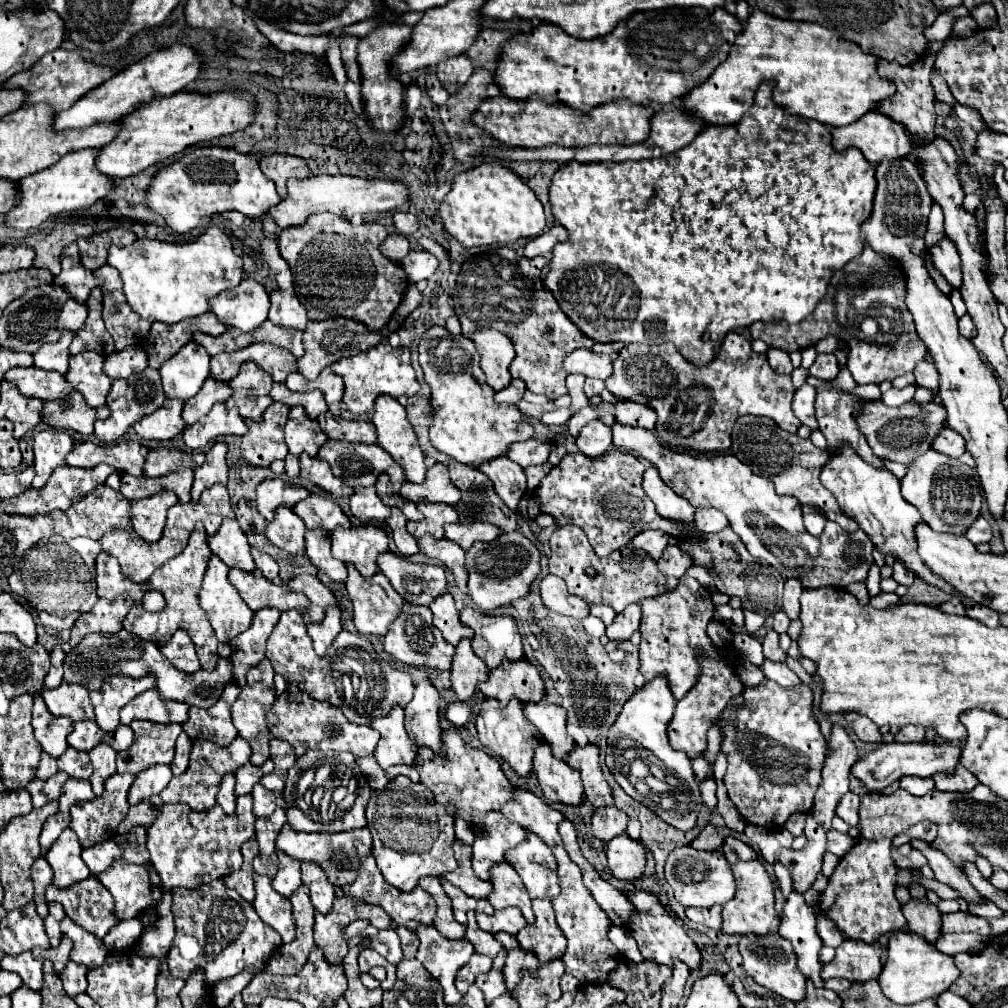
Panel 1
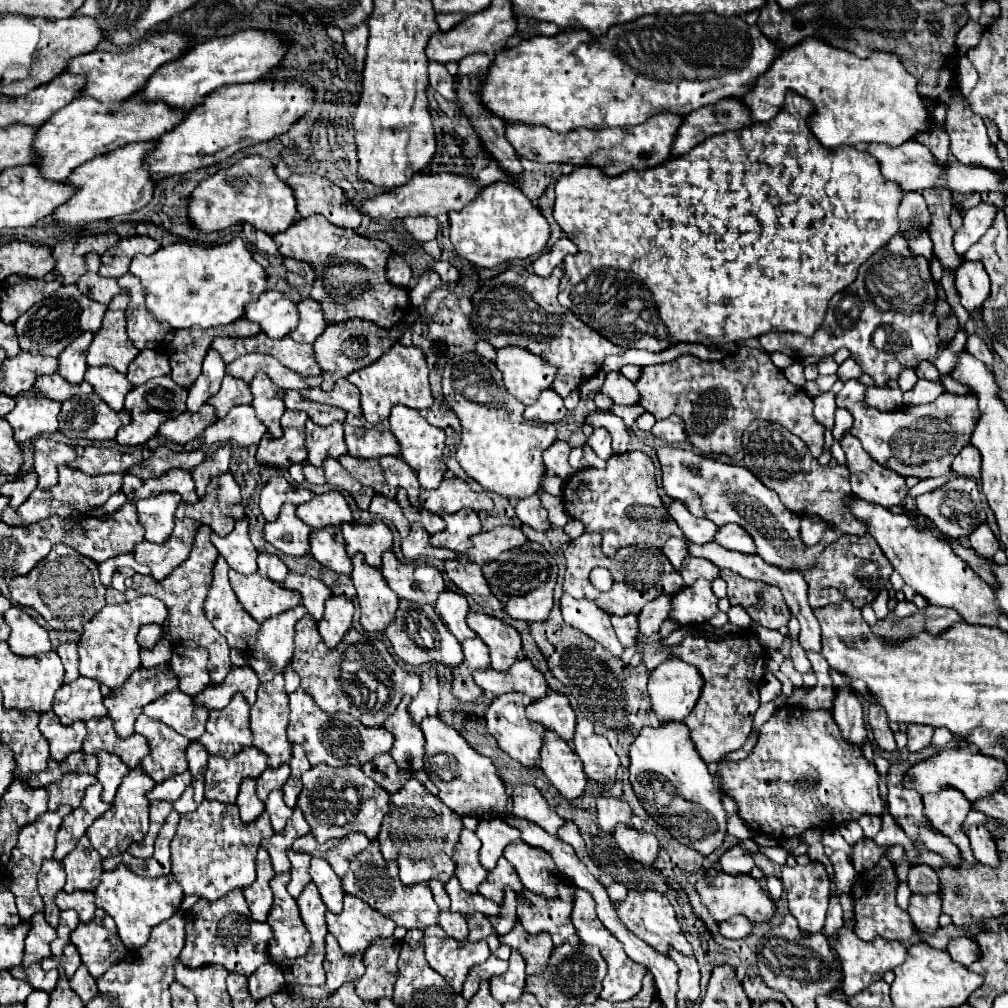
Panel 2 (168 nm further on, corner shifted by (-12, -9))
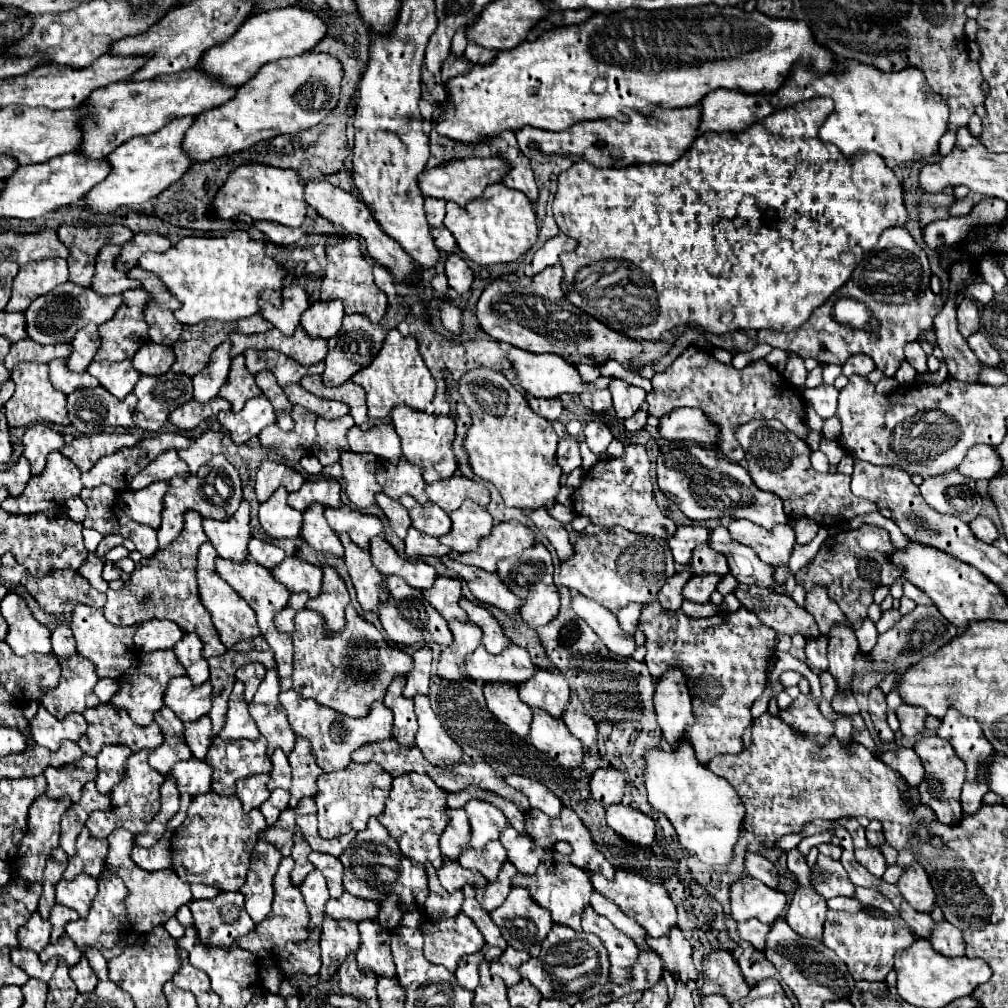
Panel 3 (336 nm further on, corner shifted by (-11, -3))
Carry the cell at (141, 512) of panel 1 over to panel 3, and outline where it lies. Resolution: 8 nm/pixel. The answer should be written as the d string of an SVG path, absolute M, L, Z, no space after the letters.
M151 483L145 489L121 491L117 501L119 507L137 523L149 525L159 529L161 525L161 511L163 511L163 495L167 491L167 483Z

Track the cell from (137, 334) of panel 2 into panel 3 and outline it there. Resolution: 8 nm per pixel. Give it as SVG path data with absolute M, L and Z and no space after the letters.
M133 267L127 275L131 279L141 279L143 287L153 295L153 301L145 311L151 339L155 343L173 345L179 339L181 329L183 329L183 325L173 315L173 309L179 309L181 303L167 291L167 287L163 285L163 281L159 277L151 275L143 267Z

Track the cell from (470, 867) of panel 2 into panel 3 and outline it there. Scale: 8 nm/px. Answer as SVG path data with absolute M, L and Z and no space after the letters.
M447 807L447 817L449 817L449 823L447 823L443 835L439 837L439 849L445 857L457 861L463 847L469 845L469 841L471 841L471 837L469 837L471 827L469 827L467 815L463 809L449 809Z

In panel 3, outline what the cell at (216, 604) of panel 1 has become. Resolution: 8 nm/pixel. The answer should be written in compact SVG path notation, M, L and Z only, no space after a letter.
M205 541L199 547L199 555L197 555L197 583L199 583L199 597L203 601L203 605L207 607L207 611L213 617L213 625L217 627L219 635L221 635L221 643L231 649L235 643L243 641L243 639L251 639L261 635L257 619L255 619L255 611L217 575L215 571L215 549L209 541Z

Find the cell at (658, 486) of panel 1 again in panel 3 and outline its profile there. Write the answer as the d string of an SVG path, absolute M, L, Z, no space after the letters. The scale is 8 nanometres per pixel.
M715 527L713 535L709 539L711 547L717 547L717 551L723 551L729 561L729 573L745 585L757 585L763 589L769 589L773 593L785 595L787 587L785 583L775 581L775 567L761 563L761 559L755 555L751 547L745 547L741 543L735 543L729 537L729 531L725 527Z

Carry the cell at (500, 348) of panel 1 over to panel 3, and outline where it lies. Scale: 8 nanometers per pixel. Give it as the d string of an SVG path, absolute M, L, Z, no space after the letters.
M513 347L511 351L507 351L507 359L513 363L517 377L521 381L521 385L527 389L527 393L531 397L545 397L545 399L555 399L563 393L571 393L571 395L581 395L585 391L593 391L593 389L607 389L609 383L613 381L613 377L599 377L593 383L585 383L575 365L567 363L565 359L561 359L559 355L531 355L529 351L519 351L517 347Z

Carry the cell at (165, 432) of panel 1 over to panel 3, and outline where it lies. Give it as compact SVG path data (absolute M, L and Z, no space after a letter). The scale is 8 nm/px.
M213 399L213 401L209 401L209 403L199 403L199 401L189 401L189 403L185 403L185 405L181 405L181 407L177 407L171 415L169 415L169 421L175 425L175 427L179 427L181 431L185 431L185 429L195 429L201 421L205 421L205 419L209 419L209 417L213 417L213 415L217 415L221 409L227 409L225 407L225 401L223 399Z

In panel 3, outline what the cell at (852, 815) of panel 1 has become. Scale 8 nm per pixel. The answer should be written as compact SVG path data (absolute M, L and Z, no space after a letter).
M871 821L869 827L867 827L867 843L871 847L879 847L885 843L885 837L883 837L883 831L879 827L879 821Z

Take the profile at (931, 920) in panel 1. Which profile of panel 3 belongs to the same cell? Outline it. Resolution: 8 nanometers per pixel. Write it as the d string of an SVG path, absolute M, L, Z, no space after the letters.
M913 861L903 871L903 875L897 881L897 887L913 909L929 913L931 907L935 907L935 891L929 883L925 869L917 861Z

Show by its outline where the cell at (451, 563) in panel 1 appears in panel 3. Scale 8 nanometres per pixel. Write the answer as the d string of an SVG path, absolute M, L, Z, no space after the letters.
M443 557L443 563L467 583L467 587L471 589L471 593L479 603L493 605L501 609L505 615L515 615L525 605L521 597L509 591L509 587L501 581L497 573L487 573L479 567L469 567L459 561L451 561L449 557Z

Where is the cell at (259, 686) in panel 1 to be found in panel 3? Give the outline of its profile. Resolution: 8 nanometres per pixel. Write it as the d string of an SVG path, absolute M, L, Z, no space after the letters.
M271 669L267 671L253 701L249 703L249 711L259 727L259 733L269 743L269 753L279 747L289 755L295 747L295 733L291 731L285 711L277 701L277 697L279 697L279 677L277 671Z

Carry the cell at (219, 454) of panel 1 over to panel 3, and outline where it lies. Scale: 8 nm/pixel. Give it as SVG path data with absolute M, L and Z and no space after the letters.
M203 431L201 437L197 437L193 441L191 447L187 449L179 449L179 457L189 465L189 473L195 475L197 469L201 465L205 465L213 455L221 453L221 439L223 439L223 433L221 431Z

